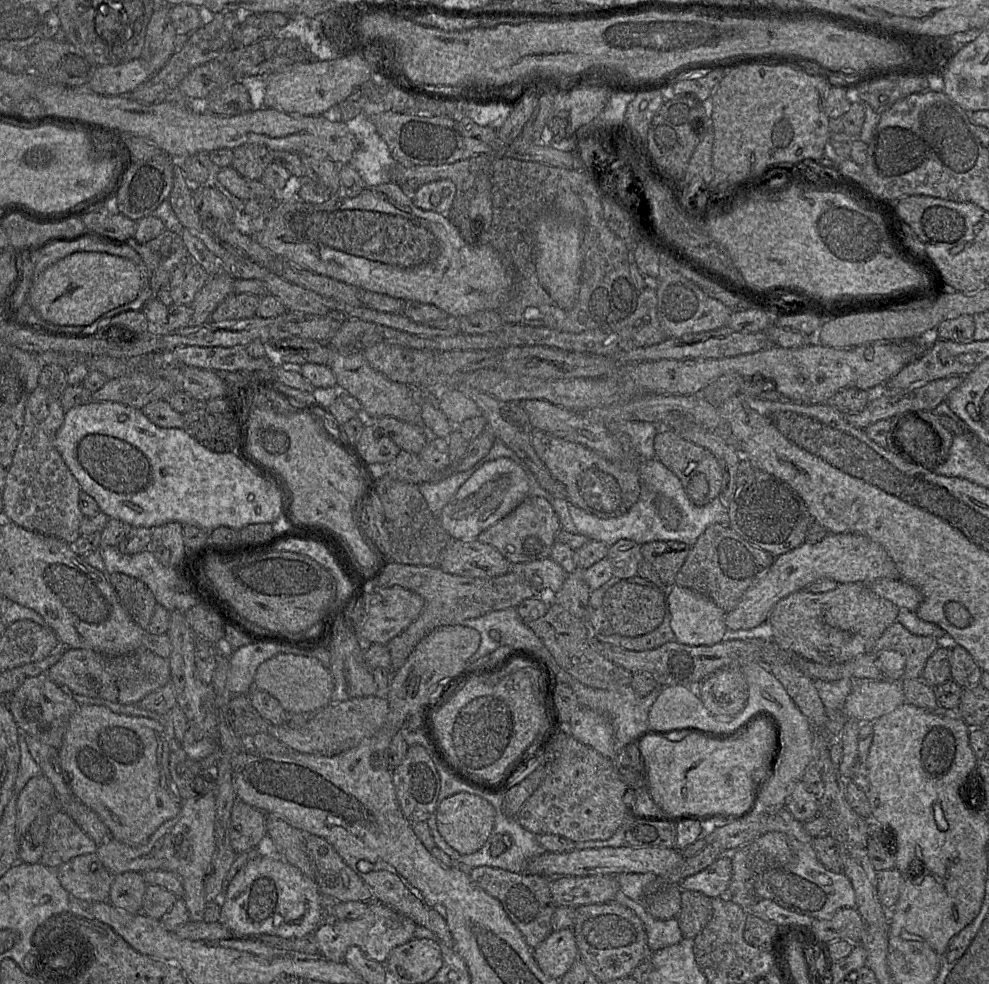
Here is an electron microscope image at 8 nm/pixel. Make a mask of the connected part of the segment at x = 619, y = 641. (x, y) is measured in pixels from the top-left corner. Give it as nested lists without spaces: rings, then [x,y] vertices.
[[[670,612],[667,613],[662,624],[657,629],[642,636],[626,637],[618,634],[613,634],[611,636],[594,634],[595,640],[630,651],[639,652],[652,650],[662,646],[667,642],[676,640],[669,620],[671,620]]]

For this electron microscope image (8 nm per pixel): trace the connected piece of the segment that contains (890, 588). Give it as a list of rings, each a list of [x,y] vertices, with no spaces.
[[[878,579],[868,585],[877,596],[884,598],[898,608],[915,612],[922,602],[922,594],[912,585],[900,579]]]

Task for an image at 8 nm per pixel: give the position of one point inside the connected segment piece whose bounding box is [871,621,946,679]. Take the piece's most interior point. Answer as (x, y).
(916, 650)

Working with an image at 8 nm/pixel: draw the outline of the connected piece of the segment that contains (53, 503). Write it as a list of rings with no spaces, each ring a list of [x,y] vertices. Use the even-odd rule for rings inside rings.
[[[38,385],[26,401],[24,425],[13,456],[7,468],[5,486],[3,488],[4,520],[31,531],[52,536],[67,544],[74,543],[80,537],[80,523],[83,514],[79,508],[80,485],[72,475],[55,446],[55,437],[64,421],[65,411],[59,398],[54,397],[46,388]]]

